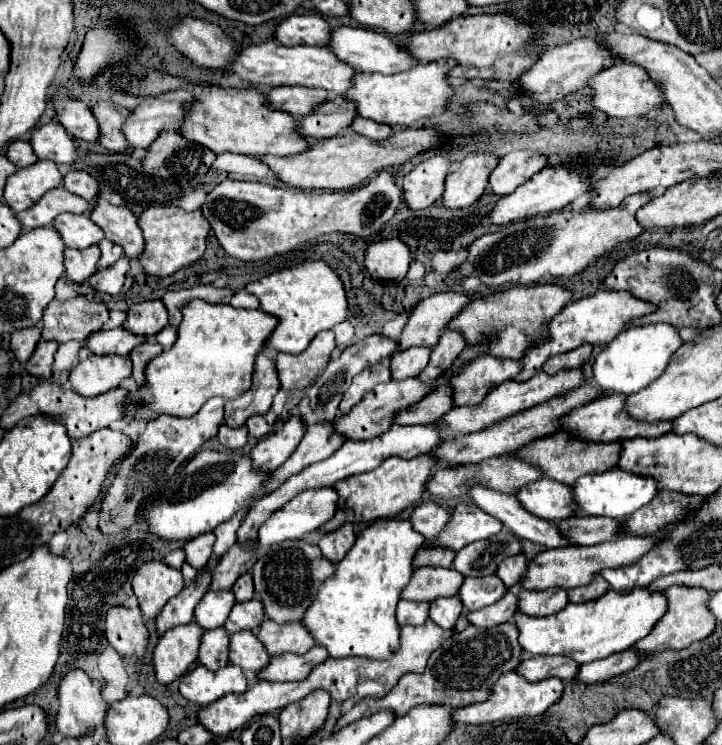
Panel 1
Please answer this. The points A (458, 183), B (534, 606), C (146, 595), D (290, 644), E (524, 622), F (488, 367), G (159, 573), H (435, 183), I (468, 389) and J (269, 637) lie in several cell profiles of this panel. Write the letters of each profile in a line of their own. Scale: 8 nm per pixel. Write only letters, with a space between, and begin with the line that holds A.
A
B
C G
D J
E
F I
H

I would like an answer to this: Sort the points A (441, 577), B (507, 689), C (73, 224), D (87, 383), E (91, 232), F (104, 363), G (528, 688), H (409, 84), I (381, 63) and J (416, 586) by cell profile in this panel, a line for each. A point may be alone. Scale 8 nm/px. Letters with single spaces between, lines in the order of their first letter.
A J
B G
C E
D F
H
I

